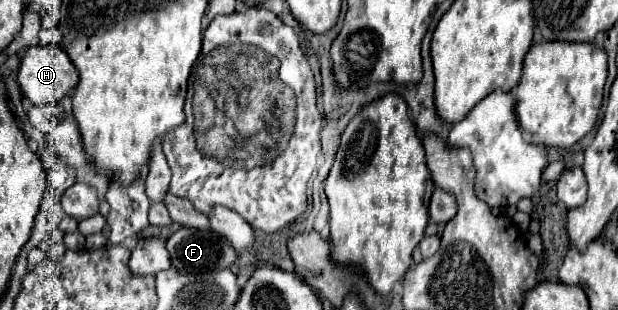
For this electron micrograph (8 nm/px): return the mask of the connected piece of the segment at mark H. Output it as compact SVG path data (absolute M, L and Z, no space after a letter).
M56 43L50 45L32 45L26 47L20 57L20 69L18 69L18 85L22 93L34 103L34 105L46 105L52 101L58 101L74 91L78 83L78 71L74 69L72 61L64 53L64 49Z

